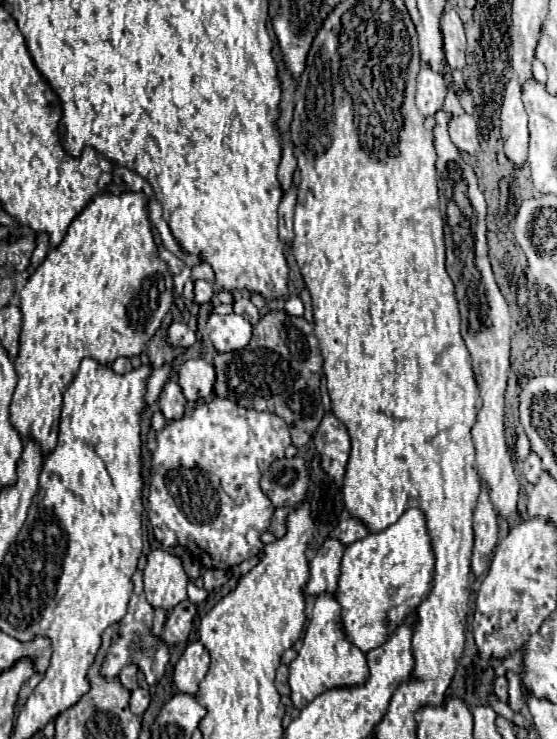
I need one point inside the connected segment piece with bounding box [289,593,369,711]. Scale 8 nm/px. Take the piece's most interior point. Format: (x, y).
(326, 659)

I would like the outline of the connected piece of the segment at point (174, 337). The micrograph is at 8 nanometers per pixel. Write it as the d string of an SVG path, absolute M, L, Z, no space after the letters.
M173 321L167 329L165 341L173 347L191 347L195 343L195 333L181 321Z

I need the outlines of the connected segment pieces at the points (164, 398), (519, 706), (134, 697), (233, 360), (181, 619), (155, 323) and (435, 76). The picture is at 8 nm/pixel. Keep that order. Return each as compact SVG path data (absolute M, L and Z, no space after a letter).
M167 381L163 387L163 393L159 397L159 409L165 415L165 419L181 419L185 413L185 405L187 405L187 401L185 401L177 381Z
M507 671L505 677L507 677L507 681L509 681L509 705L511 705L511 709L513 709L513 711L525 711L519 675L513 673L513 671Z
M131 691L131 701L129 701L129 705L131 705L131 711L133 711L135 715L143 715L145 709L149 707L149 701L151 701L149 691Z
M269 311L255 327L253 337L245 349L231 353L217 353L215 367L215 395L229 399L245 409L257 409L279 415L291 433L295 447L311 441L325 413L319 393L323 373L323 357L313 325L305 317L293 317L285 311Z
M181 601L177 607L171 609L171 613L167 615L167 623L165 623L165 631L163 631L163 641L167 645L177 645L187 641L191 627L193 627L193 617L195 617L197 609L191 601Z
M103 191L103 193L97 193L89 201L89 205L71 221L71 225L69 225L63 241L55 249L51 249L47 253L47 257L43 259L43 263L39 263L39 267L33 271L33 275L27 281L27 285L19 293L19 297L21 297L21 305L19 307L21 307L21 313L23 313L23 329L21 329L19 355L15 359L15 371L17 371L19 381L17 381L17 387L15 387L15 393L13 393L13 401L11 401L11 423L19 431L19 435L21 435L23 441L35 439L43 447L43 453L51 453L55 449L55 445L57 445L57 431L59 431L59 415L61 415L63 393L67 391L69 383L73 381L73 377L75 377L75 373L79 369L81 359L93 357L99 363L107 365L107 363L111 363L119 355L125 355L125 357L141 355L145 351L147 341L155 335L155 331L159 329L163 317L169 313L169 309L173 305L173 275L169 271L169 265L159 259L157 243L155 243L153 233L151 233L151 221L149 221L149 209L147 209L147 205L149 205L147 195L145 193L137 193L137 191L123 191L123 193Z
M421 65L419 77L417 77L417 107L425 117L431 117L437 113L437 109L443 107L447 89L445 79L439 73L433 73L429 65Z

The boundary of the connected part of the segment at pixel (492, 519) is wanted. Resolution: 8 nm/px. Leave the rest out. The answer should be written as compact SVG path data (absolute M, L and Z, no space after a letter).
M481 483L481 495L473 513L473 531L475 531L475 547L471 569L473 575L479 577L489 567L489 557L497 545L497 511L489 499L489 489Z

